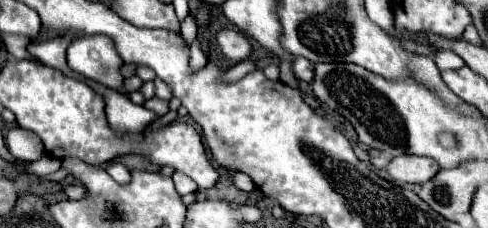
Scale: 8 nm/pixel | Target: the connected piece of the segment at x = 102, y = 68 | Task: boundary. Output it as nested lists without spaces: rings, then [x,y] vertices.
[[[83,37],[71,41],[67,47],[67,63],[75,73],[127,95],[123,91],[123,77],[119,75],[123,61],[105,37]]]

